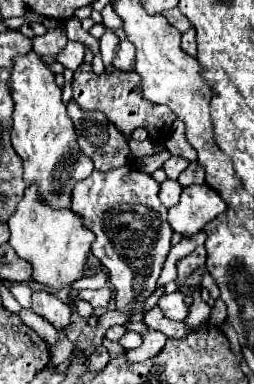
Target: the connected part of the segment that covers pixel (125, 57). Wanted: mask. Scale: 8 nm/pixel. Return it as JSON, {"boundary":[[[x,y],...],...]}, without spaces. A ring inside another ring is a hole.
{"boundary":[[[120,41],[114,67],[120,71],[132,71],[132,65],[134,65],[134,47],[130,41]]]}

